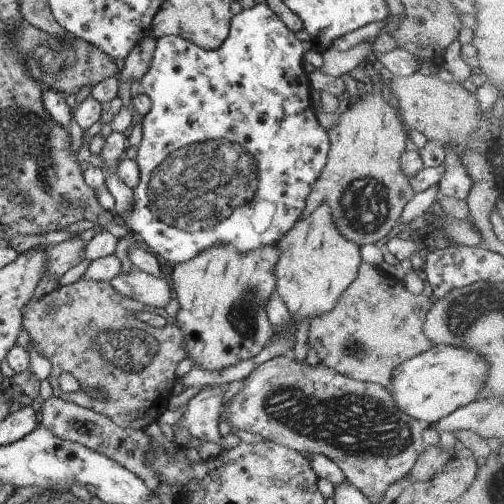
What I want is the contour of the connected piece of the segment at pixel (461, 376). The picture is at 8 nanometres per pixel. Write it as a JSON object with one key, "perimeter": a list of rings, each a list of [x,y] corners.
{"perimeter":[[[431,346],[426,352],[393,368],[387,390],[401,413],[424,426],[431,426],[457,408],[476,401],[488,376],[488,366],[472,351],[453,346]]]}

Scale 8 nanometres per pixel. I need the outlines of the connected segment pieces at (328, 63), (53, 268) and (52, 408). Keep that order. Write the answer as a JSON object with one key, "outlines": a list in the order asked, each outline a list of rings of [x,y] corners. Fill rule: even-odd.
{"outlines":[[[[374,39],[367,42],[359,42],[351,50],[345,52],[337,52],[330,45],[321,53],[323,65],[319,68],[319,71],[323,72],[325,76],[343,76],[348,74],[350,70],[363,60],[370,60],[370,46],[372,46],[373,41]]],[[[78,235],[55,246],[46,246],[44,248],[46,270],[43,275],[61,277],[67,269],[80,263],[84,256],[84,248]]],[[[51,397],[48,400],[44,400],[41,406],[41,420],[39,420],[41,427],[44,427],[52,436],[55,436],[58,440],[61,441],[68,441],[68,442],[73,442],[76,444],[79,444],[81,447],[86,447],[88,450],[91,450],[92,452],[101,454],[102,456],[105,456],[106,458],[109,458],[112,462],[115,462],[116,464],[119,464],[122,468],[125,468],[127,471],[130,471],[133,475],[136,475],[144,484],[145,486],[147,486],[147,488],[149,488],[151,491],[155,491],[159,484],[158,484],[158,479],[156,478],[156,476],[153,476],[153,472],[152,469],[148,468],[148,465],[144,462],[144,458],[143,456],[141,456],[141,452],[144,452],[144,450],[146,449],[146,446],[149,443],[153,443],[154,445],[155,442],[153,442],[153,440],[150,440],[143,432],[143,429],[141,428],[122,428],[116,425],[113,425],[113,422],[111,422],[111,420],[108,420],[105,416],[102,416],[101,414],[92,412],[91,410],[88,409],[83,409],[82,407],[73,405],[72,403],[69,402],[64,402],[63,400],[60,400],[59,398],[56,397]]]]}

